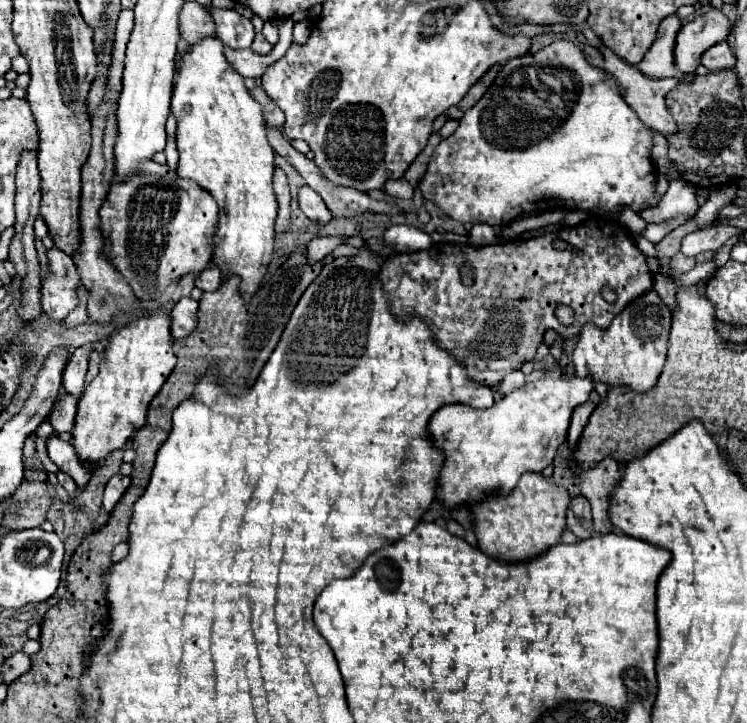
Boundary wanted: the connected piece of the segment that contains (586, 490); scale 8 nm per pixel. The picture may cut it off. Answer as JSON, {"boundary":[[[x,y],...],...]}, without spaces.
{"boundary":[[[606,458],[592,470],[578,470],[576,476],[580,478],[582,496],[586,496],[592,506],[594,534],[600,536],[612,532],[608,508],[610,508],[612,490],[620,482],[620,466],[614,462],[614,458]]]}

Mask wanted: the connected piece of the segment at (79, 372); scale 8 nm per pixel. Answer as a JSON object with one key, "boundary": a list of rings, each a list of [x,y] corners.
{"boundary":[[[84,344],[80,350],[76,350],[64,370],[64,388],[72,396],[80,396],[84,390],[84,376],[88,370],[92,344]]]}

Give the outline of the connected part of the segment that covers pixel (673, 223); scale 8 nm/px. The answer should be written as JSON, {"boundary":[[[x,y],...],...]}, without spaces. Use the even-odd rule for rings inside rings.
{"boundary":[[[678,216],[678,220],[670,220],[666,224],[650,224],[642,236],[648,238],[652,244],[658,244],[666,234],[670,234],[674,228],[678,228],[682,224],[686,224],[684,216]]]}

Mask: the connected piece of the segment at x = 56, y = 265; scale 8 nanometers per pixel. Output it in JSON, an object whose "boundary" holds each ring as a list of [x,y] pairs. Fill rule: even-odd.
{"boundary":[[[52,248],[46,256],[48,268],[42,278],[42,308],[50,320],[62,322],[78,306],[76,290],[82,282],[78,280],[72,258],[62,250]]]}

